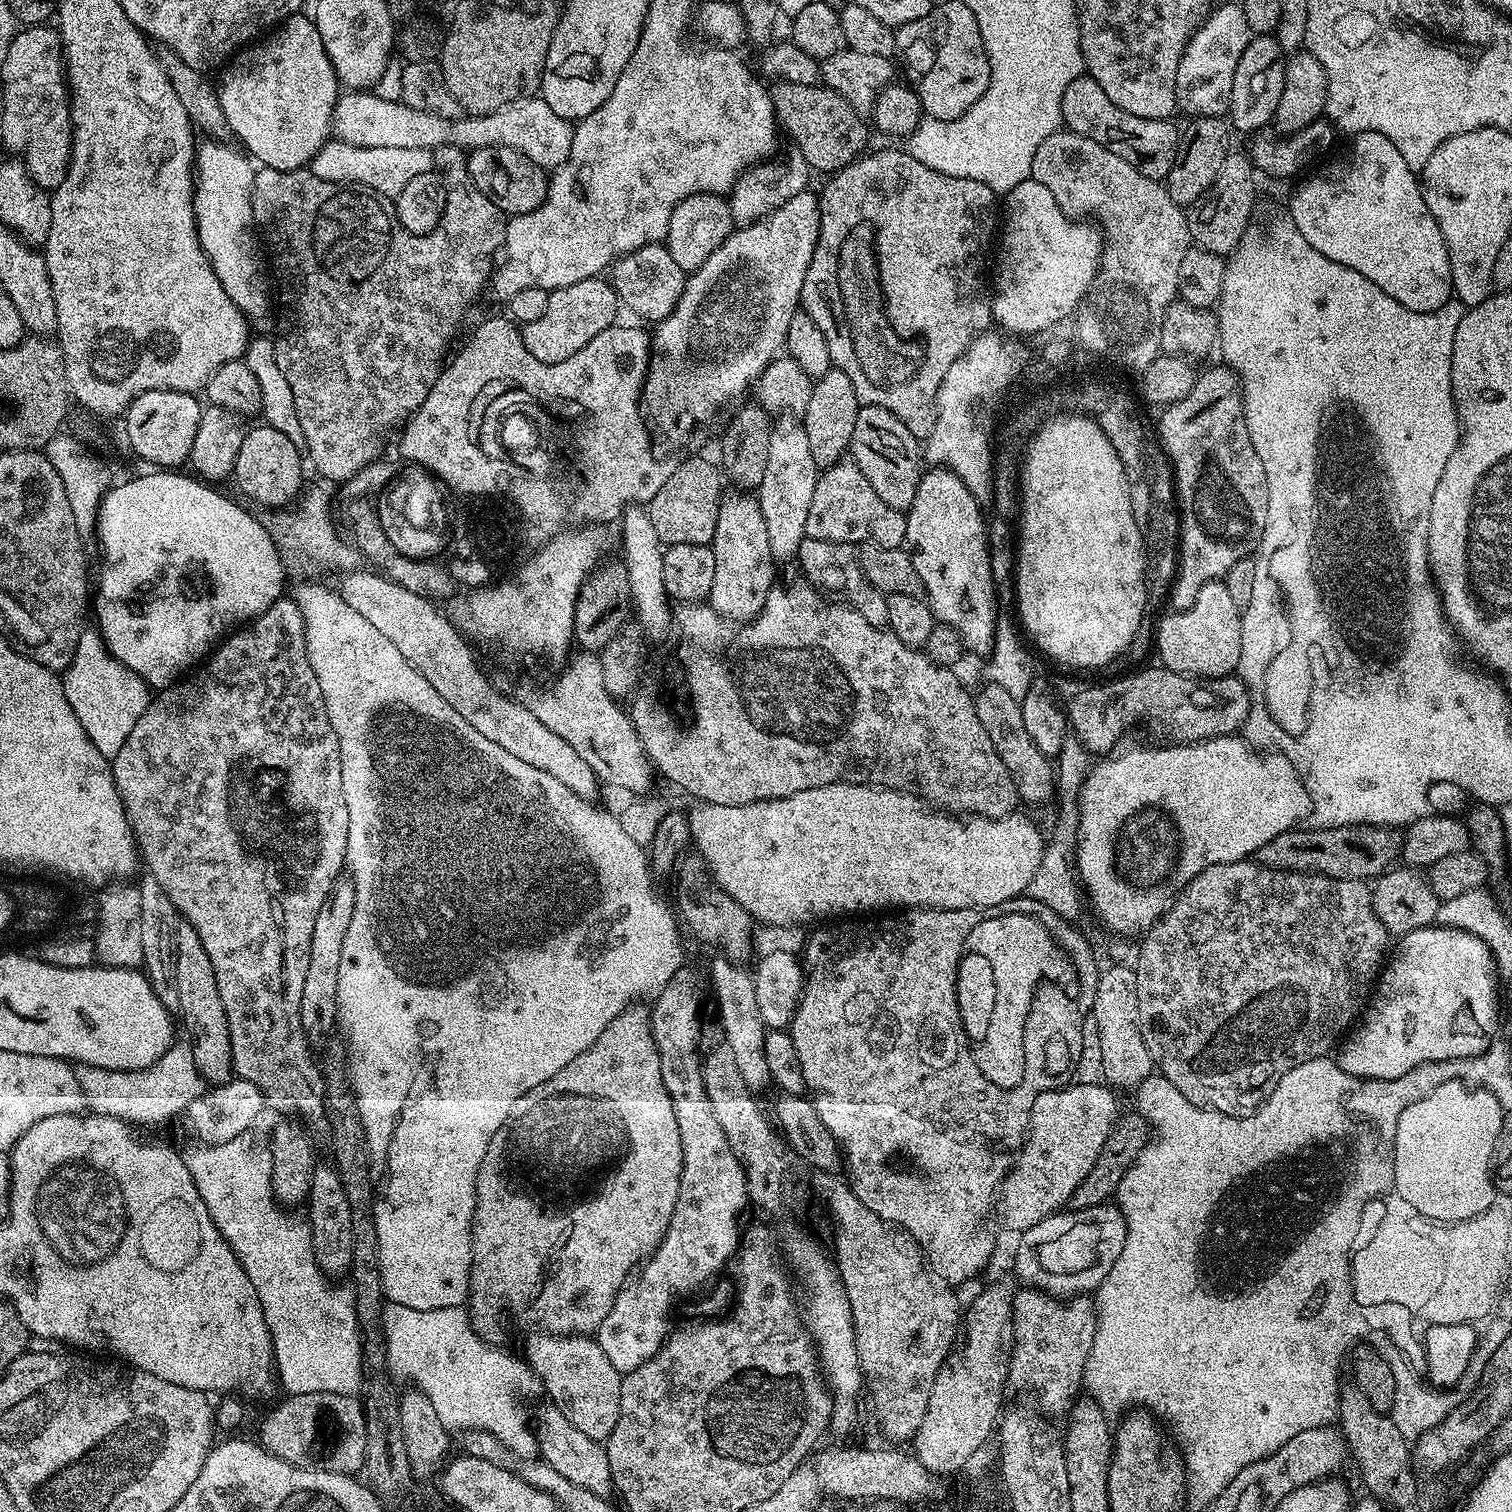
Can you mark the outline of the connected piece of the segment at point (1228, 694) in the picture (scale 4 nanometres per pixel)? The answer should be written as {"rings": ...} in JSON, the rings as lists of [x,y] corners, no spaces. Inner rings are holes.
{"rings":[[[1155,667],[1120,676],[1109,684],[1084,688],[1066,704],[1072,732],[1089,753],[1111,753],[1131,724],[1145,724],[1154,735],[1165,736],[1165,741],[1174,744],[1195,744],[1197,740],[1231,736],[1243,729],[1252,708],[1252,697],[1239,675],[1202,678]]]}

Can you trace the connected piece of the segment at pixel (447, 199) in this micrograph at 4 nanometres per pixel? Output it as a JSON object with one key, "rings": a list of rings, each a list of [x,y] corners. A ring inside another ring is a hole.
{"rings":[[[445,146],[435,153],[434,160],[442,169],[444,178],[444,212],[440,216],[438,226],[421,236],[410,234],[410,230],[406,230],[402,222],[398,222],[393,201],[387,196],[381,196],[374,188],[357,186],[355,183],[337,183],[332,178],[323,180],[304,168],[274,170],[260,166],[255,169],[256,177],[252,183],[252,223],[255,231],[262,234],[263,243],[264,240],[268,243],[272,268],[276,271],[277,282],[280,283],[280,300],[284,303],[284,309],[280,312],[280,333],[274,336],[274,355],[278,370],[282,370],[292,391],[298,422],[304,435],[302,444],[306,449],[307,459],[308,456],[312,459],[317,477],[331,482],[351,481],[359,477],[361,470],[375,465],[376,455],[380,452],[380,435],[395,424],[403,425],[420,409],[426,394],[432,389],[432,381],[438,372],[436,363],[452,336],[452,327],[460,320],[459,312],[479,294],[483,284],[485,287],[494,271],[492,255],[495,252],[497,255],[504,242],[505,213],[501,212],[498,206],[494,206],[494,202],[490,202],[490,198],[486,198],[486,194],[482,194],[482,190],[474,187],[468,179],[465,149],[460,146]]]}

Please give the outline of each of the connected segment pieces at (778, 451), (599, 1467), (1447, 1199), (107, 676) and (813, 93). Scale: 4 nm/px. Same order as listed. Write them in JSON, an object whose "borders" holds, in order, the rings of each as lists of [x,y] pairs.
{"borders":[[[[784,418],[772,429],[770,454],[766,457],[766,474],[758,489],[762,518],[766,518],[766,535],[770,538],[773,561],[791,561],[803,542],[806,530],[806,510],[810,510],[810,498],[814,498],[814,486],[818,469],[814,454],[806,443],[803,423]]],[[[544,1402],[534,1412],[534,1431],[539,1459],[544,1460],[563,1478],[568,1478],[575,1486],[585,1487],[594,1494],[608,1498],[613,1495],[612,1471],[608,1461],[607,1447],[601,1441],[590,1438],[564,1416],[564,1411],[551,1402]]],[[[1463,1080],[1444,1082],[1426,1098],[1418,1098],[1414,1106],[1406,1106],[1406,1110],[1402,1110],[1402,1118],[1398,1118],[1394,1138],[1394,1162],[1400,1192],[1404,1192],[1416,1208],[1424,1208],[1424,1212],[1432,1212],[1432,1216],[1444,1216],[1444,1220],[1456,1220],[1456,1216],[1470,1219],[1485,1212],[1498,1199],[1496,1184],[1488,1177],[1488,1166],[1499,1122],[1497,1098],[1484,1088],[1471,1087]]],[[[84,640],[80,656],[74,654],[72,663],[63,669],[62,679],[66,698],[90,742],[94,742],[102,755],[109,758],[116,756],[126,738],[130,738],[130,730],[134,730],[138,718],[142,718],[148,708],[150,689],[146,681],[120,664],[106,645],[96,644],[96,640],[92,640],[92,644]]],[[[787,82],[777,83],[777,88],[771,89],[772,105],[776,108],[776,114],[779,123],[788,130],[792,135],[795,147],[806,158],[809,169],[820,172],[828,172],[827,174],[835,174],[841,168],[851,164],[865,151],[864,143],[868,140],[869,125],[863,124],[861,113],[855,112],[847,102],[841,98],[837,92],[833,92],[827,86],[820,84],[789,84]]]]}

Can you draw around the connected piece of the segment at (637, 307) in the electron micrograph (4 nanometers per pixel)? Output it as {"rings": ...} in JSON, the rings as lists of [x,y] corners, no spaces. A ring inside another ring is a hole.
{"rings":[[[663,243],[647,244],[625,256],[617,256],[610,265],[610,283],[616,291],[616,299],[636,316],[644,320],[659,322],[665,320],[674,310],[678,298],[684,292],[686,274]]]}

